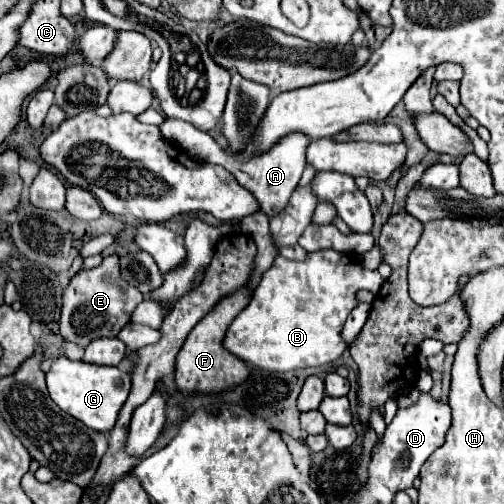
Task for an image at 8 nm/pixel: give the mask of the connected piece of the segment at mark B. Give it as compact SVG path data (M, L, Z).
M320 249L320 251L308 253L302 263L276 257L272 267L266 273L262 273L252 301L230 323L226 339L224 339L224 347L236 357L240 357L242 361L248 361L250 365L256 365L272 373L286 373L292 369L318 367L318 365L332 363L348 347L342 339L342 327L350 311L358 305L356 291L368 289L376 293L382 281L384 279L380 277L380 273L362 267L358 257L354 255L348 257L346 253L340 253L334 249Z

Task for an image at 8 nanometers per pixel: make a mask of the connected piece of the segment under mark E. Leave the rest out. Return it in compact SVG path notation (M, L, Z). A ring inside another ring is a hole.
M108 255L94 269L80 269L70 285L62 293L62 317L60 317L60 335L66 341L72 341L80 347L88 347L94 339L116 337L122 327L130 321L130 313L144 299L134 285L122 281L120 275L120 257Z

